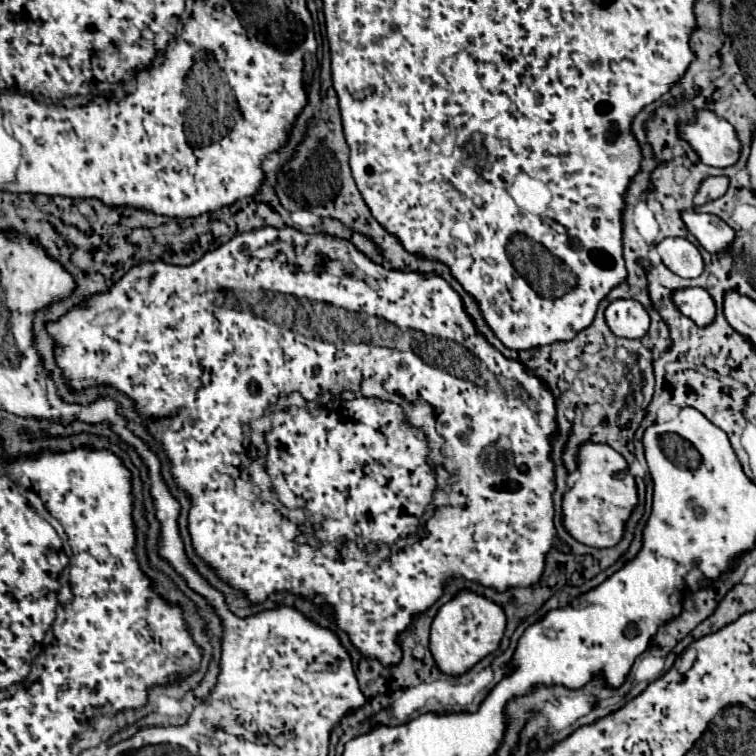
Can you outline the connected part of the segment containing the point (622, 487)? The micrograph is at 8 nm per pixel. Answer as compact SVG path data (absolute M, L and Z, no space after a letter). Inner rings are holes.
M587 440L577 450L577 472L581 478L569 492L565 492L561 504L561 520L565 530L577 542L591 548L615 546L623 536L625 520L637 504L637 488L633 476L627 474L627 462L609 444L595 444ZM617 470L625 472L623 480L613 478L613 472Z

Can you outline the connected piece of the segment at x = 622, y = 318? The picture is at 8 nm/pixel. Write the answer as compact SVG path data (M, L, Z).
M637 300L611 302L605 310L605 322L621 338L643 338L649 330L649 314Z

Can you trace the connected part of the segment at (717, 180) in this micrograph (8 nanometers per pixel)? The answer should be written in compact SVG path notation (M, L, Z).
M711 176L711 178L705 178L695 194L695 204L701 206L701 204L707 204L711 200L717 200L719 196L723 196L727 192L727 186L729 186L729 178L727 176Z

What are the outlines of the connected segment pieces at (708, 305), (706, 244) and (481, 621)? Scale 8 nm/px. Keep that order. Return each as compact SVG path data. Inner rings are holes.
M683 288L671 292L671 302L681 314L691 318L697 326L707 326L715 318L715 304L703 288Z
M685 210L681 218L707 252L723 252L733 242L733 228L729 228L719 216Z
M463 588L453 596L453 600L449 600L437 610L437 616L433 618L431 624L429 648L439 670L457 676L467 672L471 666L475 666L481 658L485 658L493 650L497 650L503 632L505 632L503 608L485 596L479 596L477 592Z

